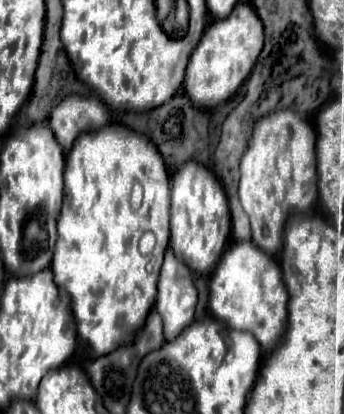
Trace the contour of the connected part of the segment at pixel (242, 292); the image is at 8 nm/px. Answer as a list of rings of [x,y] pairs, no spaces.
[[[244,240],[244,244],[230,242],[224,256],[220,256],[220,264],[216,264],[216,272],[210,276],[208,288],[210,310],[218,320],[226,322],[234,330],[254,334],[266,352],[276,348],[286,326],[288,292],[280,264],[272,256],[264,256],[264,252],[260,252],[252,240]]]

